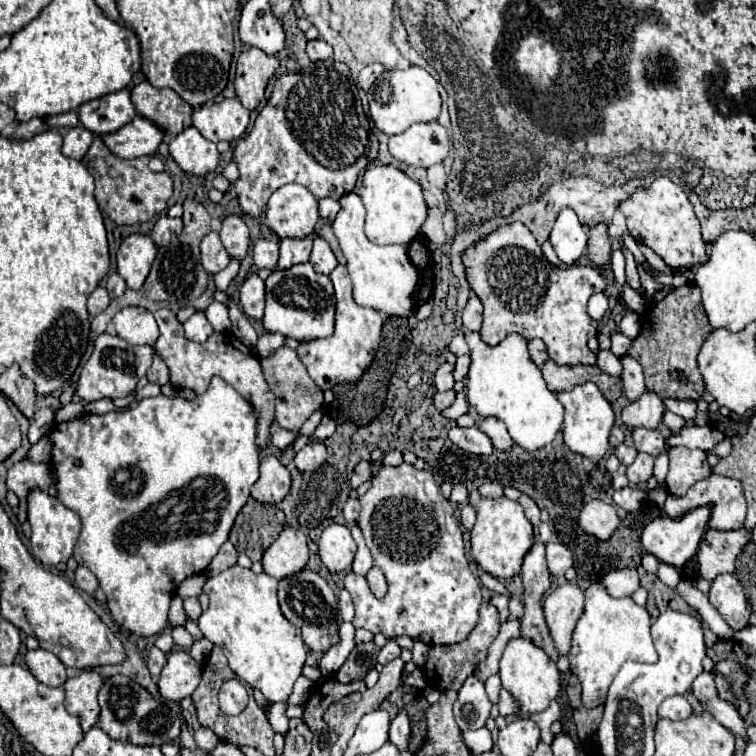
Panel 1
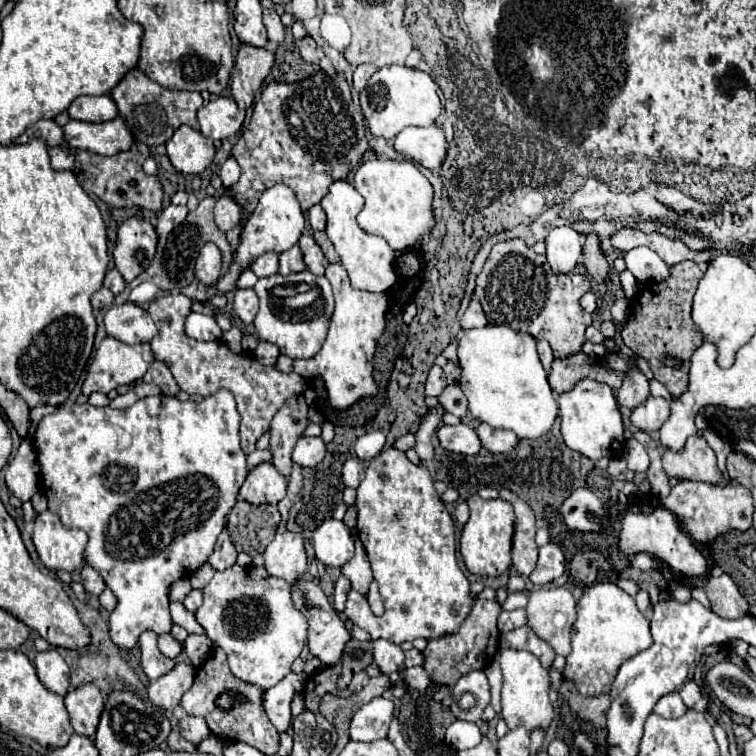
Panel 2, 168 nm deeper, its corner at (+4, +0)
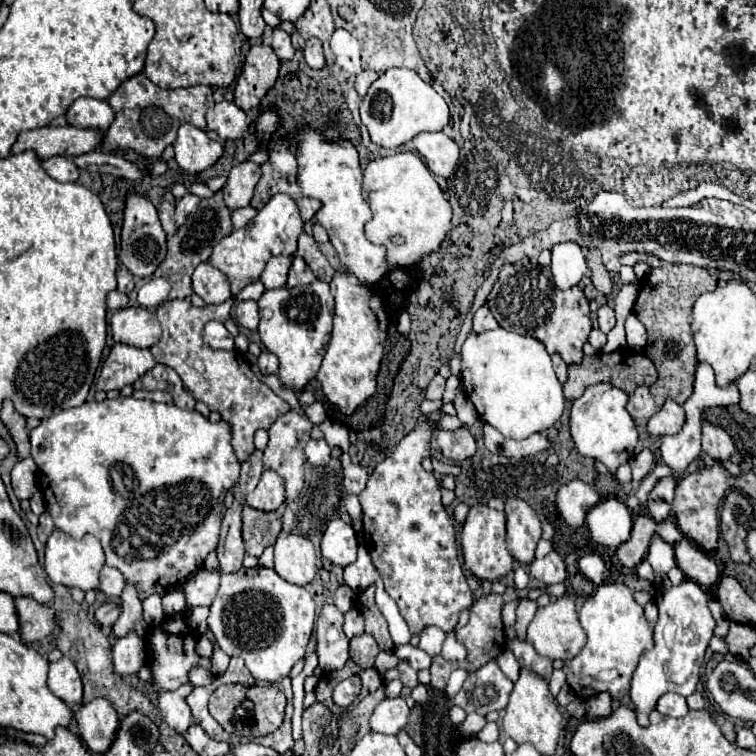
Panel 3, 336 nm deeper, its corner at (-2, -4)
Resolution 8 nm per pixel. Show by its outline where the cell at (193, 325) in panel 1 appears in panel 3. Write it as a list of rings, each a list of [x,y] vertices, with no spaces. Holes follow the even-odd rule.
[[[216,320],[204,326],[204,342],[214,350],[228,350],[228,352],[234,350],[232,334],[226,330],[222,322],[216,322]]]

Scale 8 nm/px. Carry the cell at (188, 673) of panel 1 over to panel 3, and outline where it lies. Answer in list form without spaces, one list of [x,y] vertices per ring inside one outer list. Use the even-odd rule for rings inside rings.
[[[182,684],[174,692],[162,692],[158,698],[158,708],[164,722],[180,734],[184,734],[188,726],[194,722],[190,714],[190,706],[186,704],[186,696],[190,692],[192,692],[192,684]]]

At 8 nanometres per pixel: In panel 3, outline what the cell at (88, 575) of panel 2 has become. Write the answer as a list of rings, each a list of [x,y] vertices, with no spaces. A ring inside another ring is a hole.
[[[104,566],[100,572],[100,590],[108,596],[108,598],[118,598],[124,590],[126,582],[124,582],[124,574],[120,574],[120,570],[112,568],[112,566]]]

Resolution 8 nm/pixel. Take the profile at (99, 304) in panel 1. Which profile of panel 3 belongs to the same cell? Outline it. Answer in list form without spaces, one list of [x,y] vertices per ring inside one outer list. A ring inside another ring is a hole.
[[[118,290],[108,294],[108,308],[110,310],[118,310],[118,308],[126,308],[126,306],[128,306],[128,296],[126,294],[122,294]]]

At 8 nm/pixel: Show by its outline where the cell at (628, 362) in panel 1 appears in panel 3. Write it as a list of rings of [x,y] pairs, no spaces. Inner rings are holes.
[[[638,386],[636,388],[636,392],[628,400],[628,412],[636,422],[648,420],[650,416],[654,416],[658,412],[658,406],[656,406],[654,396],[650,394],[648,386]]]

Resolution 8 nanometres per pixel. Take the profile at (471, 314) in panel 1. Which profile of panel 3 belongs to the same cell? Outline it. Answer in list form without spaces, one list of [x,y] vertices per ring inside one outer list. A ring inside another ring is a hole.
[[[484,304],[474,314],[474,332],[486,332],[486,330],[494,330],[494,328],[498,328],[498,322],[494,320],[490,308]]]

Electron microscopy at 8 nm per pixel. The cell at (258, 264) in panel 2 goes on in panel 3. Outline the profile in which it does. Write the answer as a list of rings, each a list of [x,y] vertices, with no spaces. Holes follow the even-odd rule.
[[[274,256],[268,260],[260,282],[264,284],[264,290],[272,290],[272,288],[282,288],[286,284],[286,276],[288,270],[292,266],[292,256]]]

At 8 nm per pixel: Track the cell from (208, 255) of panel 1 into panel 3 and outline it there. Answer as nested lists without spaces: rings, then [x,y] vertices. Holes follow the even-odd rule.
[[[202,262],[200,266],[196,266],[196,270],[192,274],[192,290],[206,304],[222,304],[232,296],[226,276],[220,270],[216,270],[214,266],[210,266],[208,262]]]

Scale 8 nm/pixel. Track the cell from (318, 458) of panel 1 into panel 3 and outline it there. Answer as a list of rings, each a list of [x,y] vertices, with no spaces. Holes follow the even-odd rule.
[[[310,440],[304,452],[312,466],[326,466],[330,462],[330,446],[326,444],[326,440]]]

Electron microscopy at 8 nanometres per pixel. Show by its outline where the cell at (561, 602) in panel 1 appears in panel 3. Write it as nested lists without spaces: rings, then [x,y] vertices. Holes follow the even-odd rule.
[[[562,596],[556,602],[550,602],[548,606],[540,608],[536,612],[534,620],[528,626],[528,638],[526,640],[534,646],[534,650],[540,656],[546,656],[550,660],[554,660],[554,658],[560,658],[560,660],[574,658],[584,648],[586,634],[584,634],[580,622],[578,622],[578,612],[576,612],[576,606],[574,606],[572,598]]]

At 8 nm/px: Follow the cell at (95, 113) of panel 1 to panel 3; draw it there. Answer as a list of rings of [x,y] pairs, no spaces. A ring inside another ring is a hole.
[[[78,98],[66,110],[66,120],[70,126],[106,130],[112,124],[112,108],[106,100]]]

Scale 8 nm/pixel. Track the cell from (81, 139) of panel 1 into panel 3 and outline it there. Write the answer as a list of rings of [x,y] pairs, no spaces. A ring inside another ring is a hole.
[[[54,156],[48,160],[42,160],[42,168],[58,182],[76,182],[78,180],[78,166],[72,158]]]

